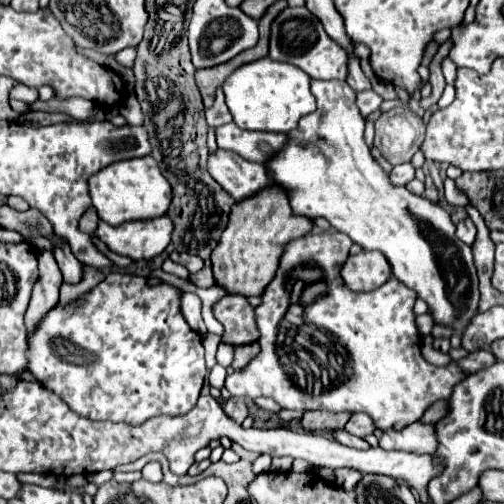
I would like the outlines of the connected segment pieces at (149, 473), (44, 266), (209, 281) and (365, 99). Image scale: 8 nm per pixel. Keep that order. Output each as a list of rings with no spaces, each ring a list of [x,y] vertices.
[[[158,461],[148,463],[148,465],[142,469],[142,477],[144,477],[146,481],[154,481],[154,483],[162,481],[162,467],[160,467],[160,463],[158,463]]]
[[[48,249],[38,251],[38,263],[40,263],[40,277],[34,285],[30,307],[26,311],[26,327],[28,331],[34,331],[38,321],[56,305],[58,301],[58,289],[62,285],[62,273],[58,269],[58,263]]]
[[[202,267],[198,273],[190,273],[188,279],[198,287],[212,287],[214,285],[214,277],[212,277],[210,267]]]
[[[362,91],[362,93],[356,95],[356,103],[358,103],[358,107],[360,107],[360,111],[362,111],[364,117],[368,117],[370,113],[374,113],[382,105],[382,101],[384,99],[378,93],[374,93],[374,91]]]

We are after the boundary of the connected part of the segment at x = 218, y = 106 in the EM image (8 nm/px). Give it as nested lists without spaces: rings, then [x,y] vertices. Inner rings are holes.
[[[218,91],[214,105],[210,109],[206,109],[206,121],[208,121],[210,127],[220,127],[220,125],[232,121],[232,115],[230,115],[226,103],[224,103],[224,93],[222,91]]]

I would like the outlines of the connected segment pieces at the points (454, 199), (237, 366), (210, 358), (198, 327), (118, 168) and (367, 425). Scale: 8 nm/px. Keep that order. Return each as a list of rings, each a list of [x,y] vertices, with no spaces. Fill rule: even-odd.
[[[446,179],[446,181],[444,181],[444,189],[446,189],[444,197],[446,197],[446,201],[448,201],[450,205],[462,205],[462,207],[468,205],[468,197],[454,185],[452,179]]]
[[[250,343],[250,345],[242,345],[242,347],[236,347],[234,349],[234,371],[242,371],[250,361],[252,361],[252,355],[258,355],[260,353],[260,347],[258,343]]]
[[[206,333],[202,341],[204,341],[204,349],[206,349],[206,365],[208,365],[208,369],[212,369],[216,365],[216,349],[220,343],[220,335]]]
[[[182,293],[182,315],[186,317],[186,321],[188,321],[188,325],[196,331],[196,333],[200,333],[200,335],[204,335],[206,333],[206,327],[204,327],[204,321],[202,321],[202,303],[200,303],[200,299],[194,295],[194,293]]]
[[[152,155],[116,161],[88,179],[90,199],[98,211],[98,217],[110,225],[122,225],[127,221],[154,219],[166,215],[172,201],[172,187],[156,167]]]
[[[354,413],[350,417],[350,421],[346,423],[346,431],[356,435],[356,437],[366,437],[370,433],[374,433],[374,423],[372,423],[372,417],[366,415],[366,413]]]

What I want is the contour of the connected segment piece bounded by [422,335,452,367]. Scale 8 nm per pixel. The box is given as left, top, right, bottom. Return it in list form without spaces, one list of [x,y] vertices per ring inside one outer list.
[[[430,335],[422,339],[422,357],[424,357],[428,363],[436,365],[436,367],[446,367],[446,365],[452,363],[452,359],[450,359],[448,353],[440,353],[440,351],[436,351],[436,349],[432,347],[432,337],[430,337]]]

